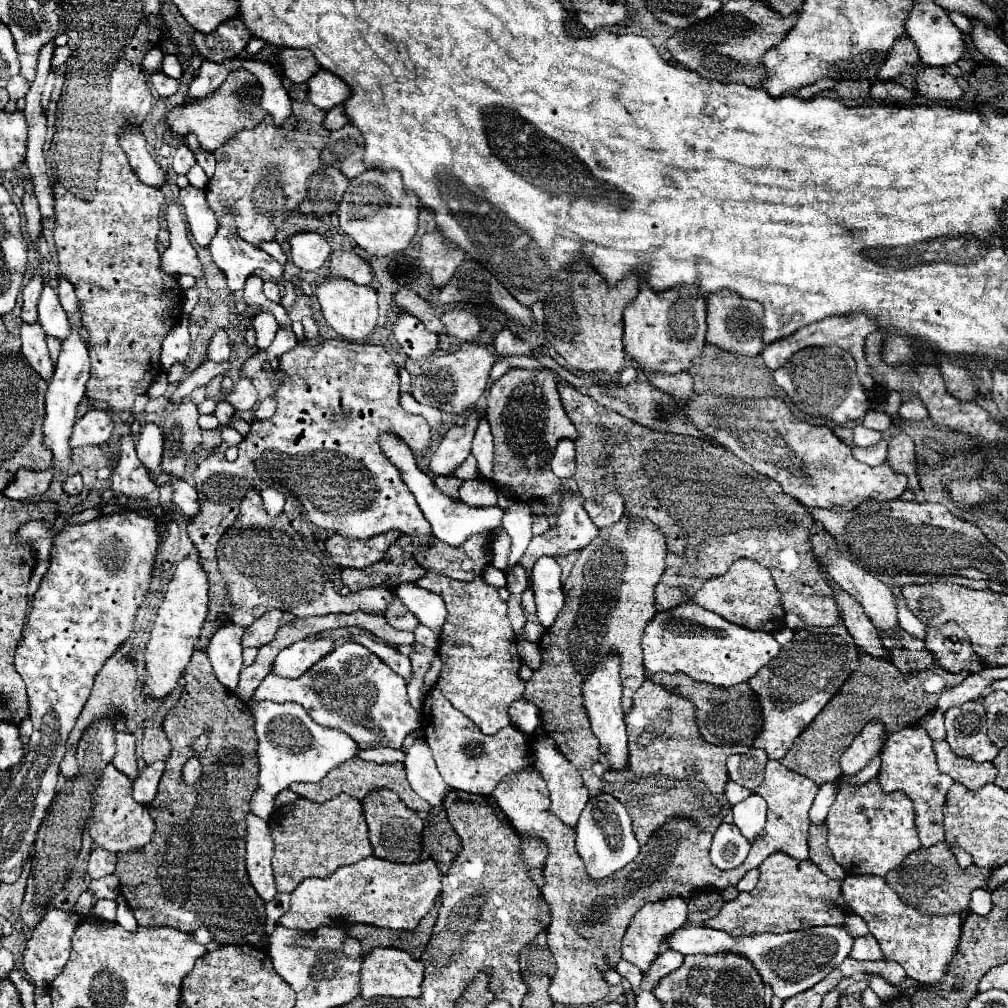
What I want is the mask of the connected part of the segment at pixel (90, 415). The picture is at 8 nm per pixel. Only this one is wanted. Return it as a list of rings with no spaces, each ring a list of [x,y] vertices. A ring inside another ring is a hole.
[[[91,408],[75,422],[71,446],[81,448],[81,446],[105,444],[111,436],[111,430],[113,430],[113,420],[109,418],[109,414],[103,410]]]

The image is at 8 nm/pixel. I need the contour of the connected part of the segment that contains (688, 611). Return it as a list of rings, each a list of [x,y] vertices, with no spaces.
[[[693,602],[657,612],[645,628],[641,646],[645,656],[643,666],[647,672],[685,672],[699,682],[715,686],[735,686],[747,682],[759,668],[781,652],[781,644],[773,638],[773,634],[737,626]]]

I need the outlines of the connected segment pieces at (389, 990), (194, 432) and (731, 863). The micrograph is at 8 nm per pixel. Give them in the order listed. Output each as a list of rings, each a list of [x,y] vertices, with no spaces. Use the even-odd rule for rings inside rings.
[[[373,948],[367,956],[363,956],[363,968],[359,974],[359,996],[363,998],[375,998],[375,996],[419,996],[421,994],[421,982],[423,982],[423,970],[425,966],[421,960],[411,958],[403,950],[395,948]]]
[[[185,402],[175,412],[169,412],[163,422],[165,448],[161,468],[175,480],[183,478],[185,462],[195,450],[195,446],[201,442],[197,418],[197,406],[193,402]]]
[[[721,824],[713,834],[713,846],[711,846],[711,862],[721,868],[737,868],[749,854],[751,844],[743,834],[739,834],[739,828],[733,824]]]

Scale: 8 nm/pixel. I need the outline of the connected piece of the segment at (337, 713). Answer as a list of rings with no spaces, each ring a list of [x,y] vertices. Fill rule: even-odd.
[[[353,640],[335,646],[327,658],[321,658],[315,666],[311,666],[311,670],[295,680],[269,674],[259,684],[253,698],[279,704],[297,702],[317,724],[349,734],[361,748],[391,746],[401,750],[405,736],[413,728],[419,728],[421,718],[421,714],[409,704],[405,680],[369,648]]]

